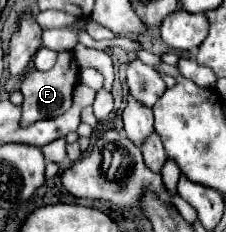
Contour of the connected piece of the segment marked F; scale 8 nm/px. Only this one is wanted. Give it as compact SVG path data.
M60 52L54 68L46 70L46 72L38 72L32 70L24 76L22 82L22 94L24 94L24 104L22 104L22 122L24 124L32 124L34 120L42 120L42 118L54 118L62 112L66 112L72 104L72 90L78 82L78 64L74 58L74 52Z

